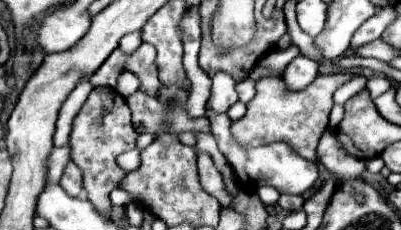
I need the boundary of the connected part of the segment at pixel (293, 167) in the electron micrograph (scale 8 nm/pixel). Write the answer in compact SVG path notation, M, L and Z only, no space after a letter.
M209 112L207 118L211 120L211 134L217 140L221 154L227 158L227 162L235 170L241 186L257 188L261 184L269 184L269 186L275 186L281 194L303 194L315 184L315 180L319 176L317 164L297 156L287 144L267 144L267 146L259 146L259 148L243 148L235 142L235 138L231 134L231 118L227 114Z

